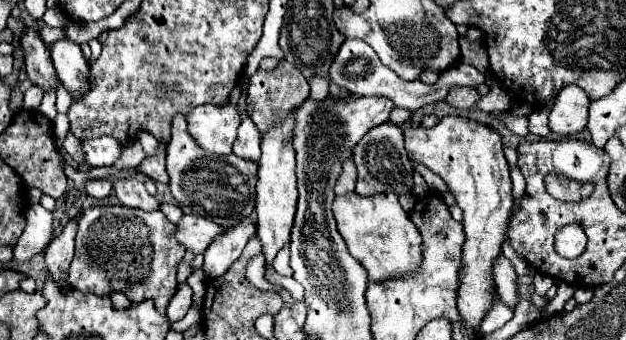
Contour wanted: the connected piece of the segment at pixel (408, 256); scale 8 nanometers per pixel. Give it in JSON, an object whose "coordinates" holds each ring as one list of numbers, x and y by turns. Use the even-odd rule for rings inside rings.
{"coordinates":[[347,192,333,200,333,216,351,256,367,270,369,282,405,276,405,272,415,272,415,268,419,268,421,236,401,208,397,194,383,192,377,196,359,196,357,192]]}

